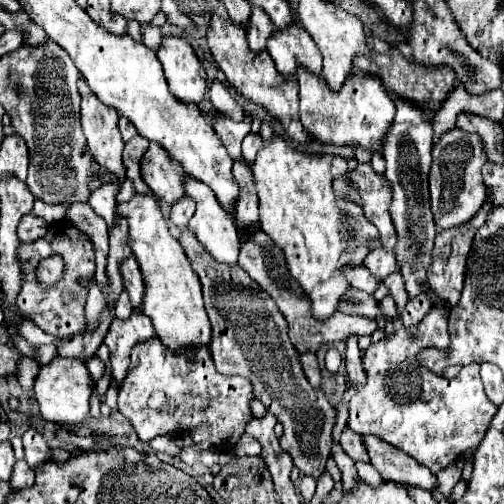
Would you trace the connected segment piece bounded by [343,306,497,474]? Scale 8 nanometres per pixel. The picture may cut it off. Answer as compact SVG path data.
M433 306L417 326L407 328L407 332L401 328L381 342L371 344L361 356L367 382L349 386L343 396L349 404L347 424L351 430L363 436L377 436L405 450L405 454L427 466L433 474L455 462L461 452L475 450L497 414L497 406L485 396L478 363L464 366L459 376L451 380L417 366L415 356L421 348L433 346L445 350L449 346L447 320L449 310L445 306Z

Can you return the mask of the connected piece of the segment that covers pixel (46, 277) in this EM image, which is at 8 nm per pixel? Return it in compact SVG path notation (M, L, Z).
M53 254L49 258L43 258L37 266L37 280L43 284L43 286L55 286L59 284L59 280L63 278L63 272L65 272L65 264L63 264L63 258L59 254Z

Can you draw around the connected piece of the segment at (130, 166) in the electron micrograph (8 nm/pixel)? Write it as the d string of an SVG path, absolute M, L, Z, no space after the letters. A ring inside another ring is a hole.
M137 134L137 136L133 136L133 138L125 144L125 150L123 150L123 164L125 164L125 168L127 168L127 178L133 180L135 190L137 190L139 194L145 194L145 192L151 194L149 186L145 186L145 182L143 182L143 178L141 178L141 172L139 172L139 162L141 162L141 156L143 156L143 152L147 150L147 146L149 146L147 138L141 138L141 136Z

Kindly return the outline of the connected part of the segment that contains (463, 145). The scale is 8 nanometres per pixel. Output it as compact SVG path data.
M453 128L445 132L433 146L433 164L429 172L431 212L439 228L453 228L469 222L487 198L487 188L481 176L481 166L487 162L485 146L477 134Z

